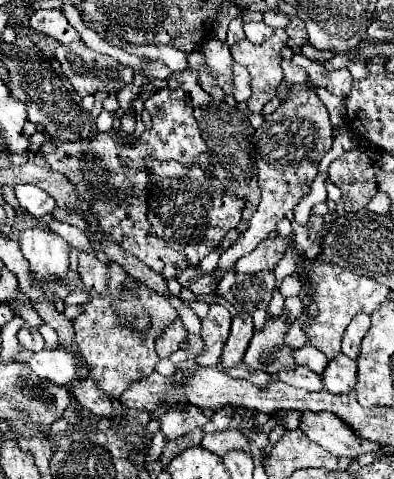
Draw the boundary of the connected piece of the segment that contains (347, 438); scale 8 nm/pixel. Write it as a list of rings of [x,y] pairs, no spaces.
[[[303,410],[299,428],[311,442],[319,444],[321,448],[325,448],[335,456],[345,456],[355,460],[361,454],[377,450],[375,442],[365,442],[357,438],[345,422],[341,422],[335,414],[329,412]]]

